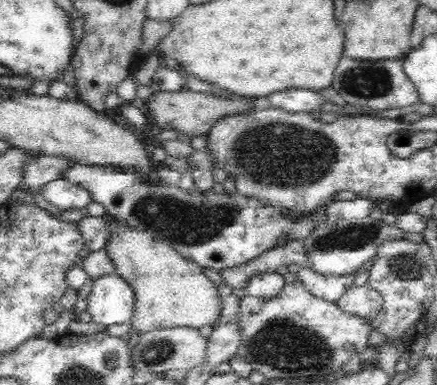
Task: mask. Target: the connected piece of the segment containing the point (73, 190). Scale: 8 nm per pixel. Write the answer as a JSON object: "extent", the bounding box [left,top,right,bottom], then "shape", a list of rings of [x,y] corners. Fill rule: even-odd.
{"extent":[41,178,92,210],"shape":[[[63,178],[48,182],[41,189],[53,209],[81,210],[92,201],[88,190]]]}

